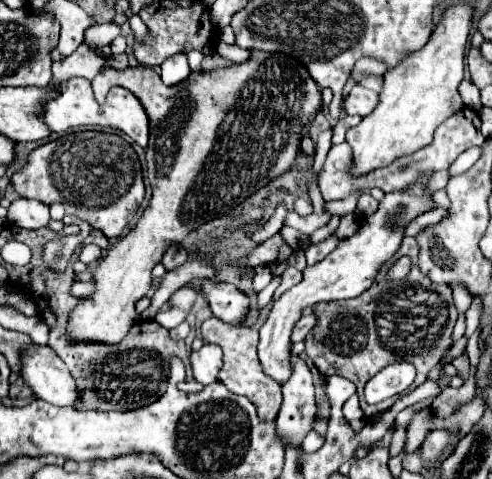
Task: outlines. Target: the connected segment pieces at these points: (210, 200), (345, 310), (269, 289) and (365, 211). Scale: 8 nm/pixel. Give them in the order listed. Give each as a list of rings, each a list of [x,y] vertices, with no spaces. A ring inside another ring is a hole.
[[[251,51],[251,57],[241,63],[241,65],[231,65],[231,67],[225,67],[225,69],[215,69],[215,71],[207,71],[207,73],[201,73],[201,71],[195,71],[191,73],[185,81],[177,83],[177,85],[165,85],[161,81],[161,75],[153,69],[153,67],[127,67],[123,71],[117,71],[117,69],[105,69],[101,71],[95,79],[93,79],[93,91],[95,91],[95,97],[99,101],[103,101],[105,93],[111,89],[111,85],[119,85],[119,87],[125,87],[129,89],[139,101],[141,105],[145,107],[147,115],[149,115],[149,145],[147,145],[147,167],[149,167],[149,181],[151,181],[151,189],[153,189],[153,197],[147,205],[147,209],[143,211],[141,219],[137,221],[137,225],[129,231],[129,235],[125,235],[123,239],[119,239],[105,255],[105,259],[95,267],[93,271],[93,281],[97,285],[95,293],[91,297],[85,297],[83,303],[79,303],[71,317],[69,317],[69,325],[67,325],[67,335],[69,339],[75,339],[75,341],[99,341],[99,343],[119,343],[129,327],[133,323],[137,323],[137,313],[135,313],[135,301],[145,297],[149,291],[151,291],[151,285],[153,285],[153,267],[161,261],[163,253],[167,251],[167,247],[171,243],[177,243],[177,241],[183,241],[191,231],[195,231],[199,225],[215,219],[215,217],[223,217],[223,215],[229,215],[231,211],[235,211],[235,207],[239,207],[247,197],[251,197],[253,193],[257,193],[259,189],[267,187],[273,179],[277,179],[279,175],[287,173],[293,165],[295,165],[295,159],[299,155],[299,145],[301,145],[301,137],[303,137],[303,129],[307,127],[307,123],[311,121],[313,115],[317,115],[321,111],[321,91],[317,89],[317,83],[313,81],[313,77],[309,75],[309,71],[305,69],[303,63],[297,63],[297,59],[289,57],[289,55],[281,55],[281,53],[269,53],[269,51]],[[181,193],[191,193],[191,229],[185,229],[183,221],[179,219],[181,217],[181,205],[179,205],[179,199],[181,199]]]
[[[405,237],[401,247],[397,249],[397,255],[393,255],[395,259],[401,257],[401,255],[407,255],[407,257],[413,259],[413,271],[411,271],[407,281],[397,281],[397,283],[385,281],[385,271],[389,269],[389,263],[385,263],[381,267],[381,271],[377,273],[377,279],[375,279],[373,287],[369,287],[369,291],[363,291],[359,297],[353,297],[353,299],[317,303],[317,307],[313,307],[313,313],[317,315],[317,327],[313,327],[313,331],[305,337],[305,353],[315,363],[315,367],[319,369],[319,373],[325,381],[331,377],[331,371],[333,371],[335,375],[341,375],[341,377],[345,377],[345,379],[349,379],[357,385],[357,395],[359,395],[359,401],[361,401],[361,409],[367,417],[387,411],[395,401],[399,401],[403,395],[407,395],[413,387],[421,385],[427,379],[427,373],[439,363],[443,351],[451,345],[451,329],[455,325],[453,317],[447,319],[447,323],[443,319],[443,327],[441,327],[441,331],[437,331],[437,339],[433,335],[429,335],[429,331],[425,331],[427,337],[433,343],[427,337],[425,337],[425,341],[415,339],[415,343],[411,343],[409,339],[403,337],[405,331],[397,331],[397,325],[409,325],[411,327],[413,295],[429,295],[427,293],[429,291],[429,279],[417,267],[417,253],[419,253],[419,247],[417,247],[415,237]],[[379,307],[383,307],[383,335],[379,335],[379,323],[377,323]],[[395,357],[397,359],[407,359],[417,367],[415,383],[405,393],[395,395],[387,401],[381,401],[377,405],[365,403],[365,399],[363,399],[365,383],[375,373],[379,373],[387,363],[395,361]]]
[[[275,277],[263,291],[257,293],[257,305],[259,307],[265,307],[265,305],[271,303],[271,297],[273,297],[273,291],[277,289],[277,285],[279,285],[279,277]]]
[[[363,193],[359,197],[359,203],[357,203],[357,215],[359,217],[368,217],[372,215],[378,208],[379,203],[369,195],[369,193]]]

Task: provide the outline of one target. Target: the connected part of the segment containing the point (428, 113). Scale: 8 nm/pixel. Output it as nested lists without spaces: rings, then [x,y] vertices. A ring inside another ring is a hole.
[[[469,3],[447,7],[425,47],[409,53],[397,67],[385,71],[379,105],[357,127],[347,131],[347,143],[353,147],[353,173],[369,173],[429,145],[433,131],[463,107],[457,87],[463,81],[465,47],[473,27],[473,13],[475,7]]]

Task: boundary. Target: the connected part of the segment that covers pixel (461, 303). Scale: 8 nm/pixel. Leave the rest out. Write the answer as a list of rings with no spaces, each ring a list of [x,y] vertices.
[[[453,285],[453,295],[455,295],[455,307],[459,313],[467,313],[471,305],[471,297],[463,285]]]

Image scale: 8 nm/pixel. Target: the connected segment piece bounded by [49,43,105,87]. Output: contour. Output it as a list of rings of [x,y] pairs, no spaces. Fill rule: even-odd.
[[[83,43],[69,57],[53,63],[53,79],[51,79],[49,87],[63,87],[67,83],[67,79],[77,77],[77,75],[93,79],[99,73],[103,63],[105,63],[103,57],[99,57],[89,45]]]

